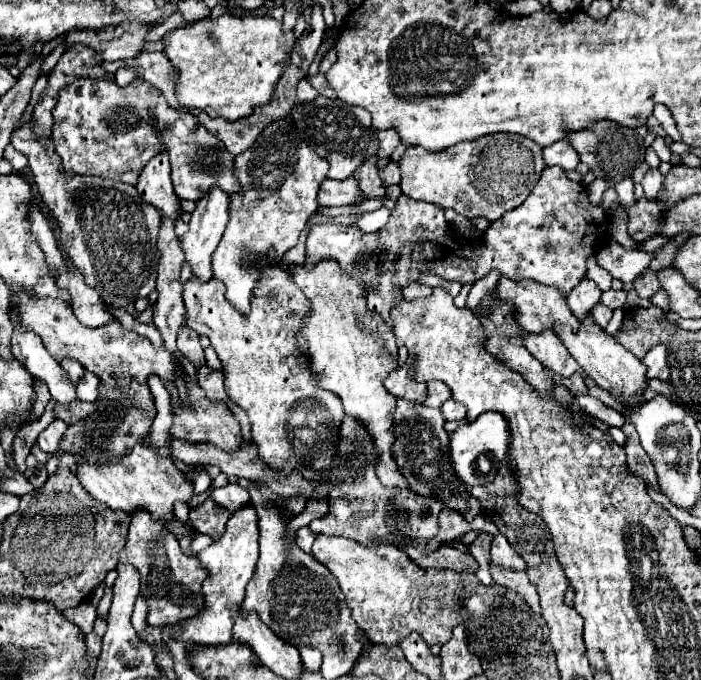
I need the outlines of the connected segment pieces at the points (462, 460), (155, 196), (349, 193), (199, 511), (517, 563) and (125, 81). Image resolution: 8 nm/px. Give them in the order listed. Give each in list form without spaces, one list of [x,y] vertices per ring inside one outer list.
[[[484,412],[474,422],[462,424],[458,430],[450,434],[450,458],[454,464],[454,472],[468,486],[480,486],[494,478],[498,464],[508,456],[510,450],[510,426],[506,416],[500,412]]]
[[[158,152],[142,170],[138,184],[136,184],[144,202],[158,208],[162,214],[170,218],[178,218],[180,214],[180,200],[172,190],[170,182],[170,162],[166,152]]]
[[[352,176],[346,180],[324,180],[318,192],[320,206],[354,206],[364,198],[358,180]]]
[[[206,498],[198,508],[190,510],[190,520],[192,520],[194,528],[202,534],[208,534],[214,542],[218,542],[222,538],[228,518],[230,518],[230,512],[220,508],[218,504],[214,504],[214,500],[210,500],[210,498]]]
[[[498,534],[492,540],[492,564],[500,566],[502,570],[512,570],[512,572],[526,572],[528,566],[526,562],[516,554],[516,550],[506,542],[506,536]]]
[[[122,68],[122,70],[116,72],[116,84],[118,84],[118,86],[128,86],[128,84],[132,84],[136,78],[138,78],[138,74],[136,74],[134,68]]]

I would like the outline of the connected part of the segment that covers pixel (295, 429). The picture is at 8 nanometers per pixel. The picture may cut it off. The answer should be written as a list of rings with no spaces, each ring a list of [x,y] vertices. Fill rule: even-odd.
[[[258,258],[256,266],[260,279],[252,293],[248,316],[242,316],[226,300],[226,288],[220,280],[200,282],[190,276],[184,282],[186,326],[212,342],[226,372],[226,392],[250,416],[252,440],[258,444],[262,460],[286,474],[294,468],[318,472],[330,466],[336,456],[338,428],[344,418],[342,402],[318,384],[312,360],[296,346],[294,334],[302,326],[306,310],[310,310],[306,296],[286,271],[277,265],[266,266],[266,258]]]

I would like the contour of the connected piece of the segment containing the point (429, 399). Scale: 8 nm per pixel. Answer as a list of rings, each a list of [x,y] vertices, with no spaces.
[[[432,380],[432,382],[428,384],[426,400],[424,400],[422,404],[424,404],[424,406],[430,406],[430,408],[440,408],[448,398],[450,398],[450,388],[448,388],[444,382]]]

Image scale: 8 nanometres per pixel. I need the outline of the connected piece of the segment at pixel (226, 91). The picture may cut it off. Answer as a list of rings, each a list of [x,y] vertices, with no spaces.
[[[224,14],[220,18],[206,18],[206,20],[194,22],[192,26],[172,30],[164,36],[164,40],[168,42],[164,48],[164,54],[168,56],[168,46],[170,46],[168,58],[180,72],[180,82],[176,86],[178,102],[182,106],[202,108],[210,114],[210,118],[226,118],[226,120],[246,118],[252,114],[252,108],[264,106],[272,100],[276,84],[290,64],[290,52],[296,46],[294,32],[284,32],[282,22],[276,22],[274,18],[268,18],[268,16],[238,18],[230,14]]]

